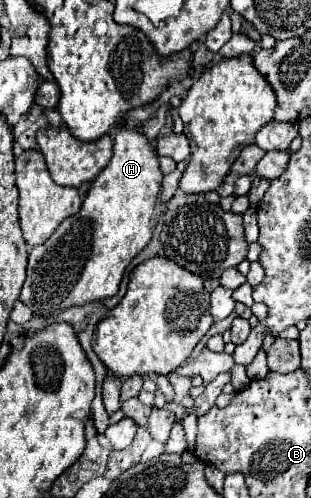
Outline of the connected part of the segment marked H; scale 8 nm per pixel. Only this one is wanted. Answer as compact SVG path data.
M127 126L119 128L113 144L113 156L109 164L95 178L81 210L75 216L67 218L45 244L35 246L31 250L27 280L23 284L19 300L27 304L35 316L51 316L73 306L83 306L87 302L101 302L105 298L115 296L125 268L149 244L153 236L161 182L163 182L163 174L159 170L159 156L153 152L151 142L139 130L129 130Z

